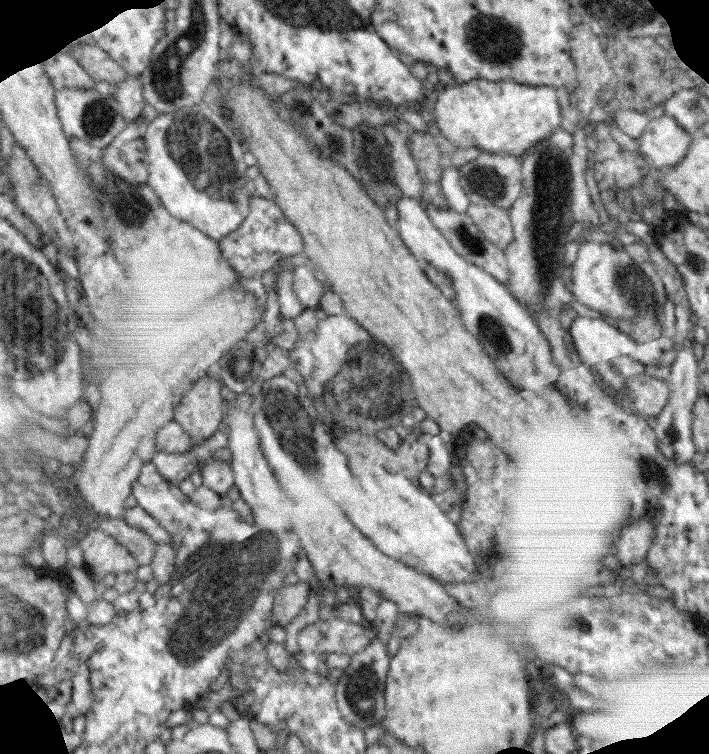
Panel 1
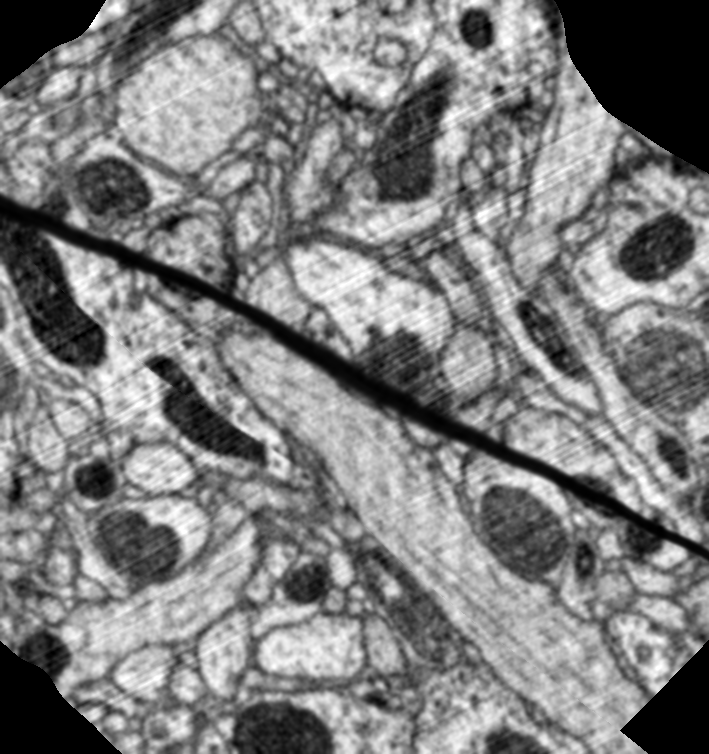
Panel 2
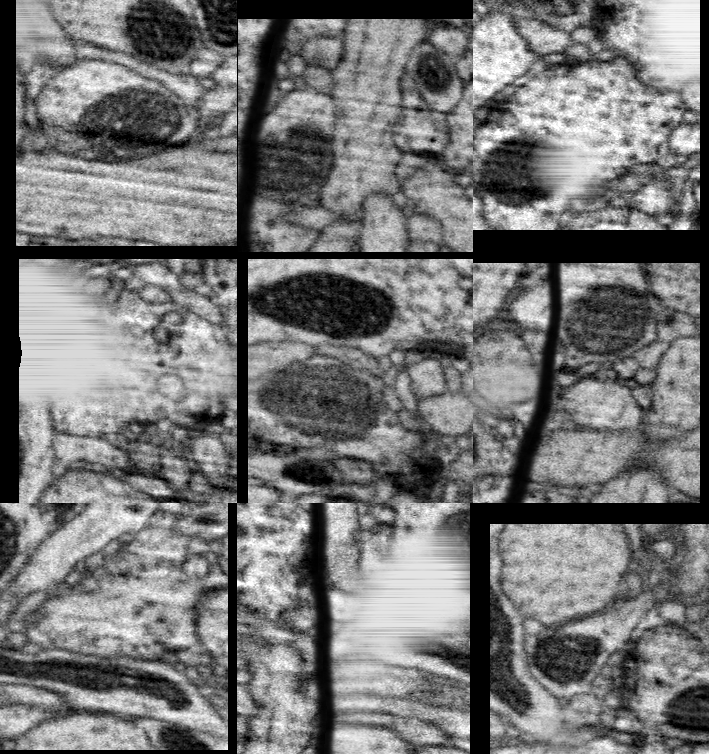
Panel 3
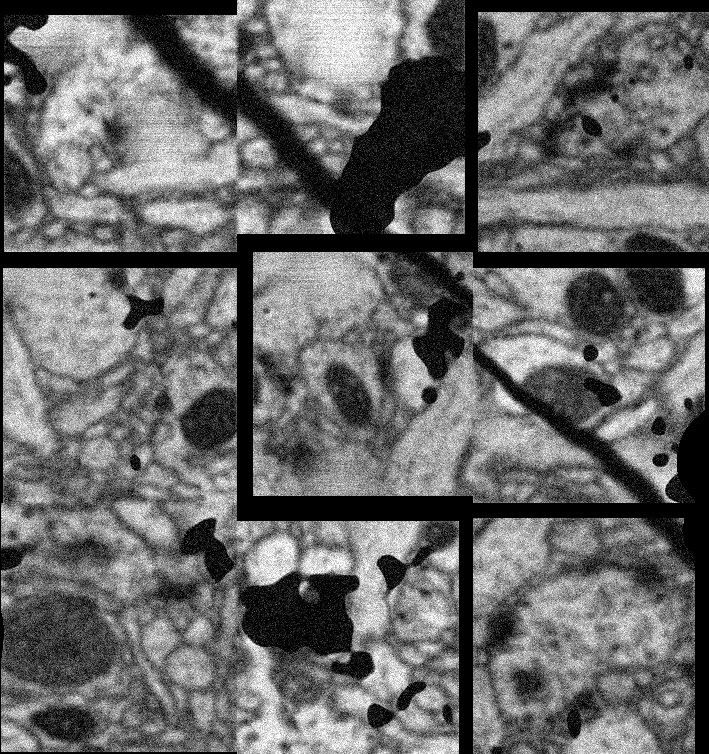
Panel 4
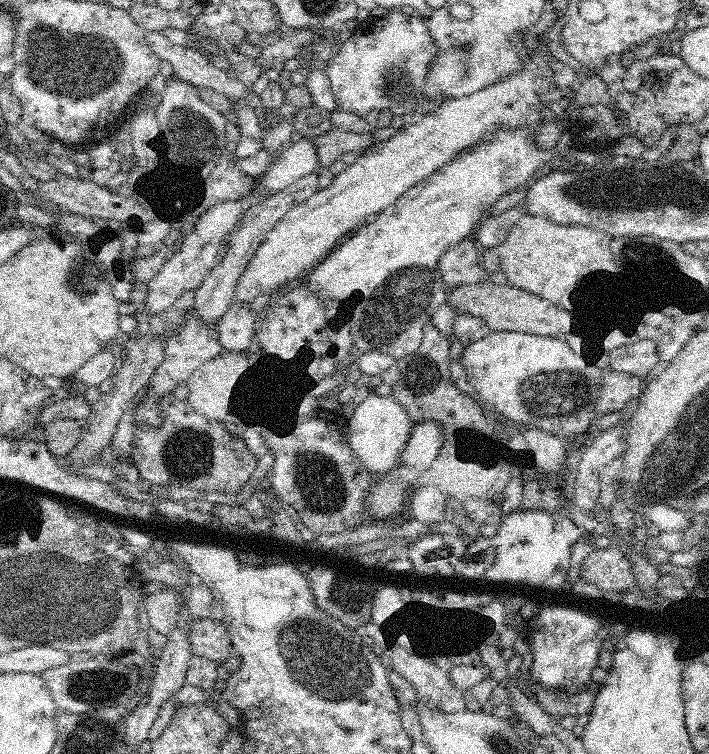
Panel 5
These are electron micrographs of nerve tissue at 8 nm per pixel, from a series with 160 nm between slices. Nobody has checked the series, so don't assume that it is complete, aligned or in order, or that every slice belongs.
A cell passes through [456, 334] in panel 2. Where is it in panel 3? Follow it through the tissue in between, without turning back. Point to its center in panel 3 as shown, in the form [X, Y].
[683, 283]

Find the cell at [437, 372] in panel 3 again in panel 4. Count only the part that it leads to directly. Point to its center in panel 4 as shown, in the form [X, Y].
[160, 638]

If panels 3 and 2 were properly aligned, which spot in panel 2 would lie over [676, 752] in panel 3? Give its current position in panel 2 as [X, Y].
[146, 293]

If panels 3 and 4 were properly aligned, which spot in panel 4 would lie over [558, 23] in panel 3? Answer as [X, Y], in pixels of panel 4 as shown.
[576, 532]

